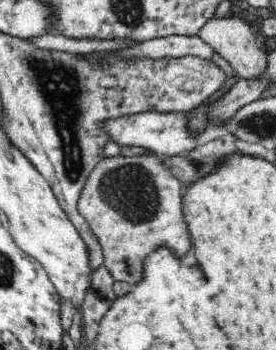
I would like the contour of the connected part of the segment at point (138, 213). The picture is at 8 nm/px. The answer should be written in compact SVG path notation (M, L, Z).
M118 154L106 156L100 163L96 163L78 195L76 207L98 238L103 253L103 265L108 268L115 281L132 284L142 279L142 261L150 251L160 245L174 249L178 255L184 255L190 249L192 243L183 214L183 189L180 180L170 174L170 170L162 164L162 158L158 156Z

